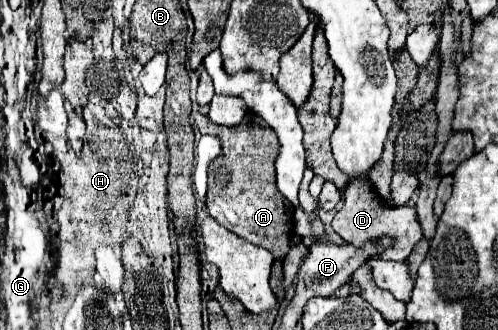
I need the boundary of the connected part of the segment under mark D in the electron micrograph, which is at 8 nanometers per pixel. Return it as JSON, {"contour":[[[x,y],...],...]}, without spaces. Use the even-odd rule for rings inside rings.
{"contour":[[[368,175],[354,179],[346,187],[344,207],[334,217],[334,231],[354,247],[364,247],[366,241],[378,241],[386,237],[392,239],[392,245],[378,255],[380,259],[392,259],[392,261],[406,261],[412,247],[422,239],[422,227],[420,221],[416,219],[416,209],[392,207],[386,201],[382,201]]]}

